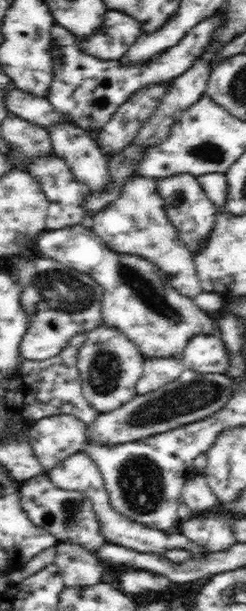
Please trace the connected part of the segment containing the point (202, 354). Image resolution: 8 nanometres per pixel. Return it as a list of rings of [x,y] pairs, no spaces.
[[[217,335],[192,337],[181,352],[180,359],[186,369],[200,374],[227,373],[227,350]]]

